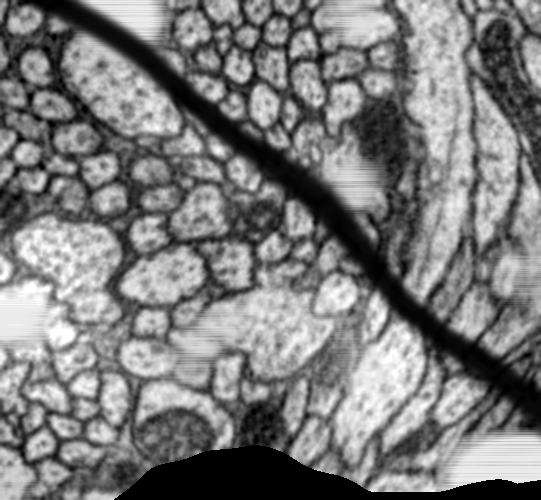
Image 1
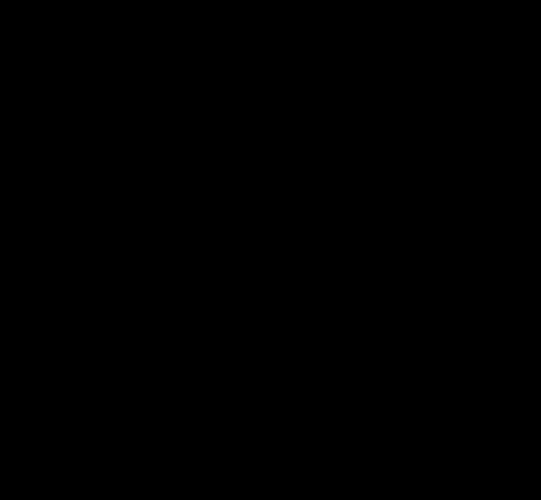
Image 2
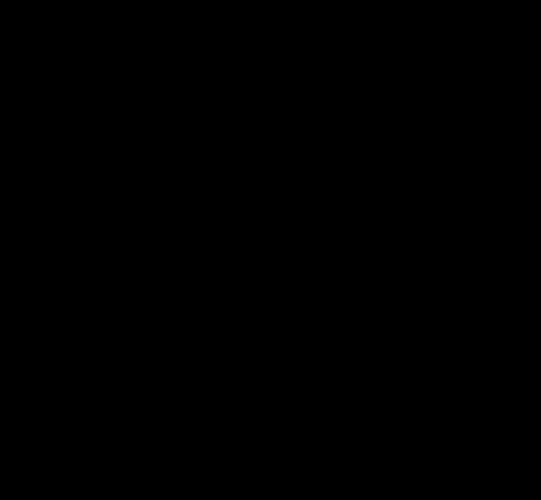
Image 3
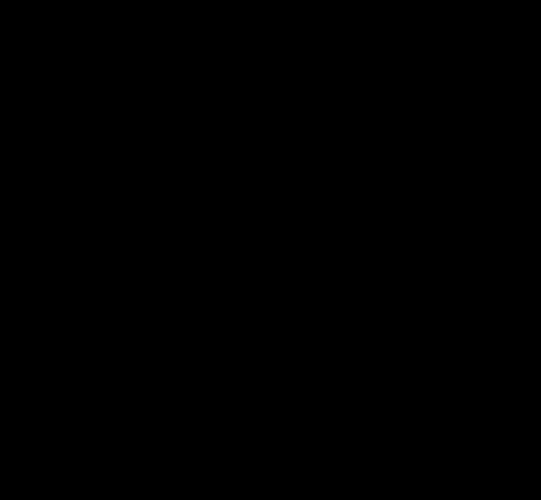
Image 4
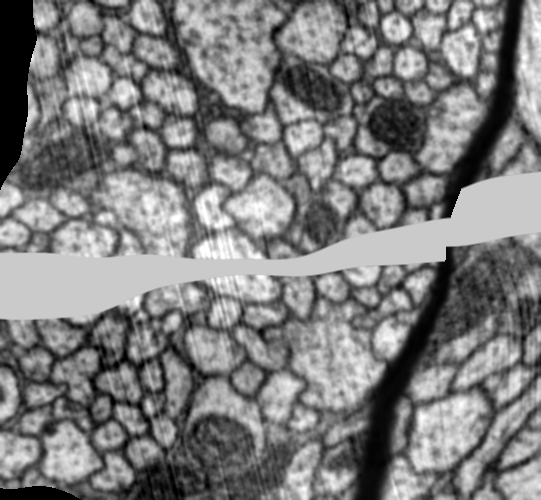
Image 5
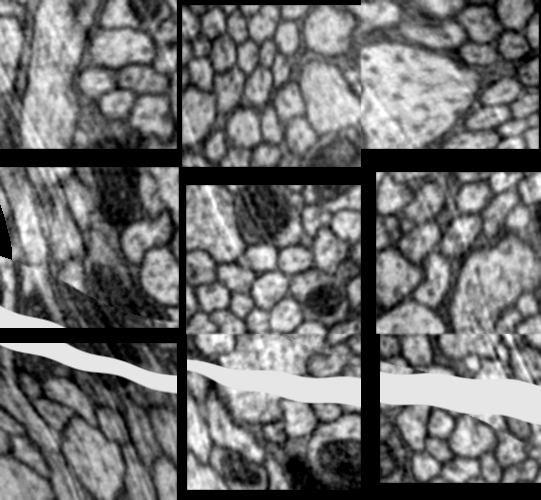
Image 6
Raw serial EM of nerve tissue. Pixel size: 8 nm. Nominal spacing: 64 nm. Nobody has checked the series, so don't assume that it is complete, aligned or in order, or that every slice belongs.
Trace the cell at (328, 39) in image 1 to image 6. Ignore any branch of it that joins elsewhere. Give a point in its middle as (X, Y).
(170, 57)

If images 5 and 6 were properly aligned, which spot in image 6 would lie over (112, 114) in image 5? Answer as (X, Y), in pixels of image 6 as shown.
(540, 180)

